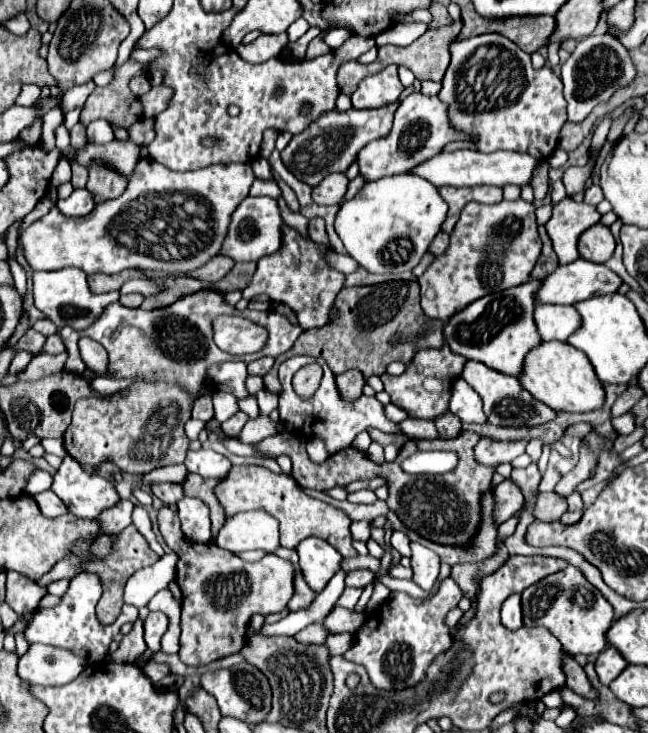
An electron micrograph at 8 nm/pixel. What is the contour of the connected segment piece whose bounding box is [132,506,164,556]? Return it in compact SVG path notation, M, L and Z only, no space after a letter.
M135 506L132 512L132 524L142 532L142 536L148 540L150 548L152 548L158 556L162 556L162 554L164 554L162 544L156 542L154 532L152 532L152 528L150 528L150 518L148 518L148 513L142 506Z

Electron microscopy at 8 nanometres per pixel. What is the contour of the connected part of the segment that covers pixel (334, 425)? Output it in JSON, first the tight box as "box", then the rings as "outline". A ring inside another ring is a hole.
{"box":[278,358,400,456],"outline":[[[290,358],[290,360],[282,362],[280,364],[280,382],[282,382],[282,392],[284,392],[284,394],[280,394],[280,404],[278,404],[280,420],[284,424],[292,424],[294,430],[298,434],[306,436],[306,438],[322,438],[330,456],[340,452],[340,450],[346,450],[352,444],[352,440],[356,438],[356,434],[360,434],[362,430],[378,428],[378,430],[388,432],[388,434],[398,434],[400,432],[398,424],[390,422],[384,416],[382,404],[374,396],[360,396],[360,398],[354,398],[354,400],[344,400],[342,394],[338,392],[336,382],[334,382],[334,374],[328,368],[328,364],[324,362],[324,358],[318,358],[318,360],[314,360],[314,358]],[[312,362],[318,362],[324,370],[322,384],[318,388],[318,394],[314,394],[310,400],[300,400],[292,390],[292,376],[302,366],[312,364]]]}

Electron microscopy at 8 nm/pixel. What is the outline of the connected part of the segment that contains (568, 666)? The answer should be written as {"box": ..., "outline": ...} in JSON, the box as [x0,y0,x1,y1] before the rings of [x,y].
{"box":[562,654,594,698],"outline":[[[562,654],[562,670],[566,674],[566,686],[572,688],[576,694],[586,696],[586,698],[594,698],[594,690],[592,684],[588,682],[582,666],[568,654]]]}

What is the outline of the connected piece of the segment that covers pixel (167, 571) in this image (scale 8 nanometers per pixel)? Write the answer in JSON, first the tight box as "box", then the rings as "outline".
{"box":[124,552,176,608],"outline":[[[166,552],[156,564],[138,570],[132,574],[124,588],[124,602],[136,608],[142,608],[150,602],[150,598],[176,580],[176,552]]]}

